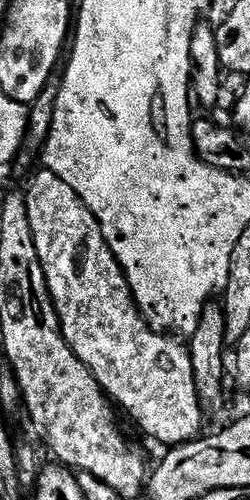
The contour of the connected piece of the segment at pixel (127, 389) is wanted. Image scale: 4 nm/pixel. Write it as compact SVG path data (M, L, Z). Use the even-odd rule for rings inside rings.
M40 170L29 182L26 203L34 246L38 250L40 264L44 267L44 277L48 283L48 292L52 295L52 305L56 308L56 317L60 319L60 333L64 335L70 350L94 374L109 401L117 405L120 403L128 411L129 418L150 439L157 440L163 446L186 444L197 439L201 435L200 427L206 424L206 417L200 409L199 396L195 390L189 349L157 329L148 327L132 299L124 271L102 238L102 230L94 214L90 214L78 194L74 194L66 182L47 170Z

